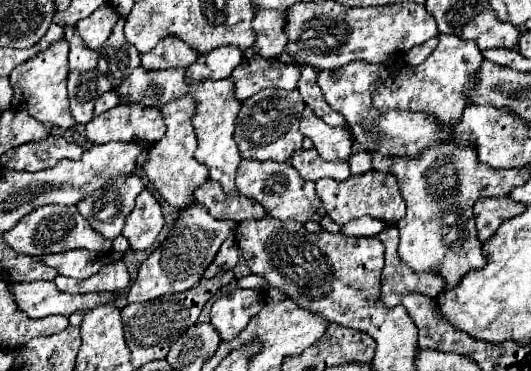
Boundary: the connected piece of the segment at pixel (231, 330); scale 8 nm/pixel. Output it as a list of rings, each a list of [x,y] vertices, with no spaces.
[[[234,288],[224,292],[210,310],[210,322],[220,332],[222,340],[232,340],[244,330],[252,316],[256,316],[264,306],[264,298],[258,290]]]

